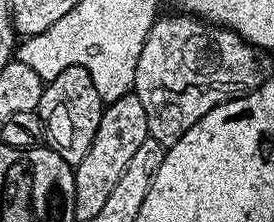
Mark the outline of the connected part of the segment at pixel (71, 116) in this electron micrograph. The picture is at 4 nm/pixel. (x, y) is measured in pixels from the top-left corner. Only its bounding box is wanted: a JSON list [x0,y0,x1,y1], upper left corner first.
[38,66,105,167]

